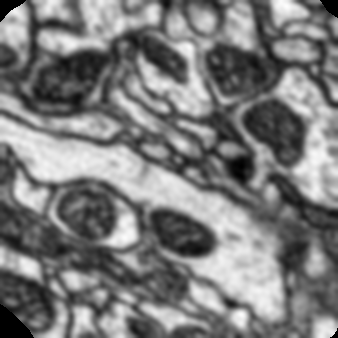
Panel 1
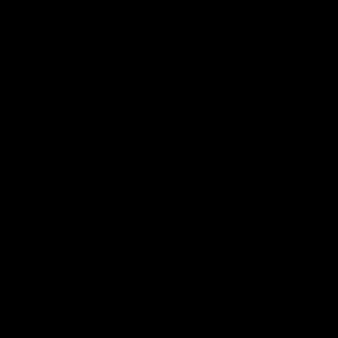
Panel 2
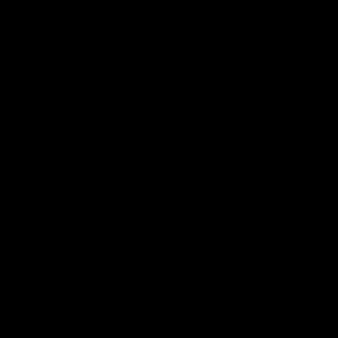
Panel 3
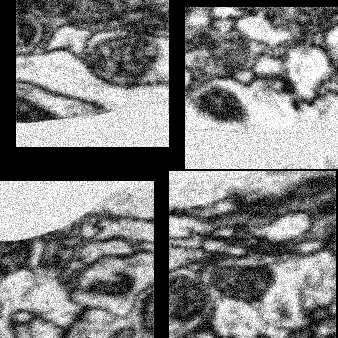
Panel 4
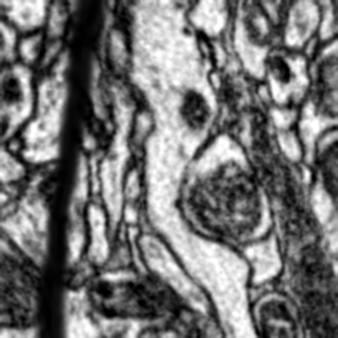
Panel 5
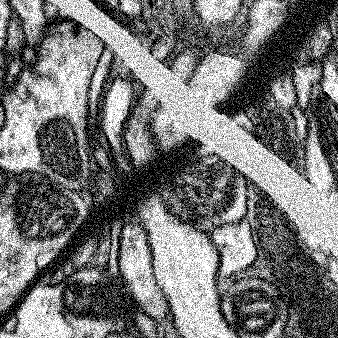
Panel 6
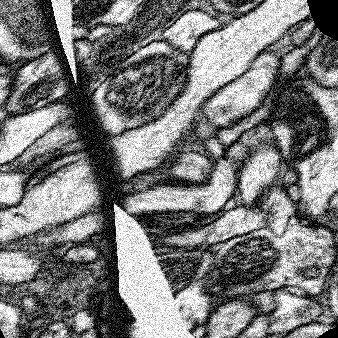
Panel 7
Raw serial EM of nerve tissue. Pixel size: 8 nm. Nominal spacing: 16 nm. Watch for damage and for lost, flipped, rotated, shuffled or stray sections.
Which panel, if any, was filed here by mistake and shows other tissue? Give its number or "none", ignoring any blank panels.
none

